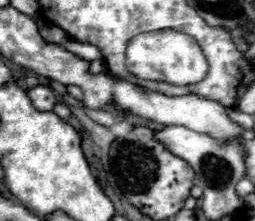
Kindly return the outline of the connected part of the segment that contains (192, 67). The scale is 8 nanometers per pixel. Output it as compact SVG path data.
M174 29L140 33L132 37L126 49L126 67L132 75L140 79L166 81L172 85L194 85L194 83L200 83L208 73L206 57L200 45L196 43L196 39Z

